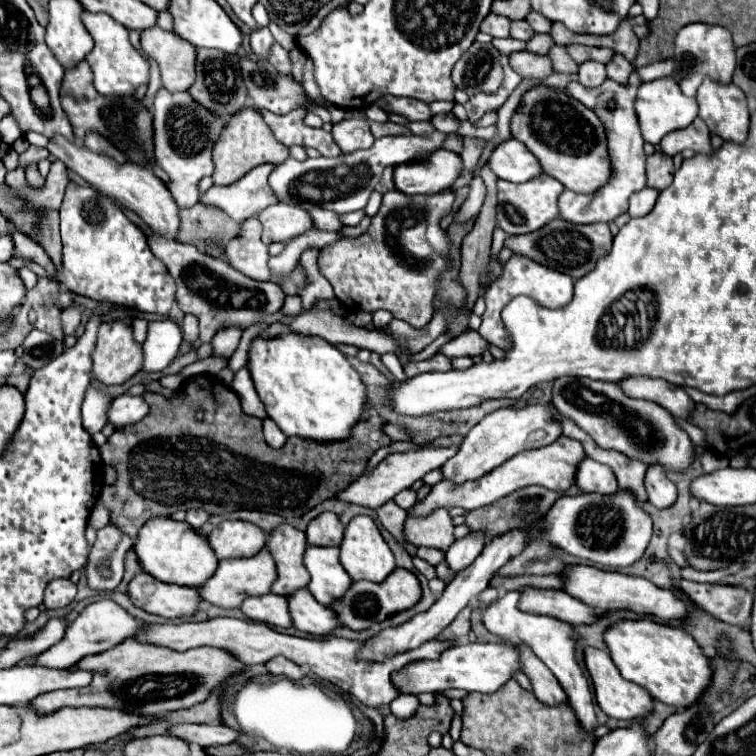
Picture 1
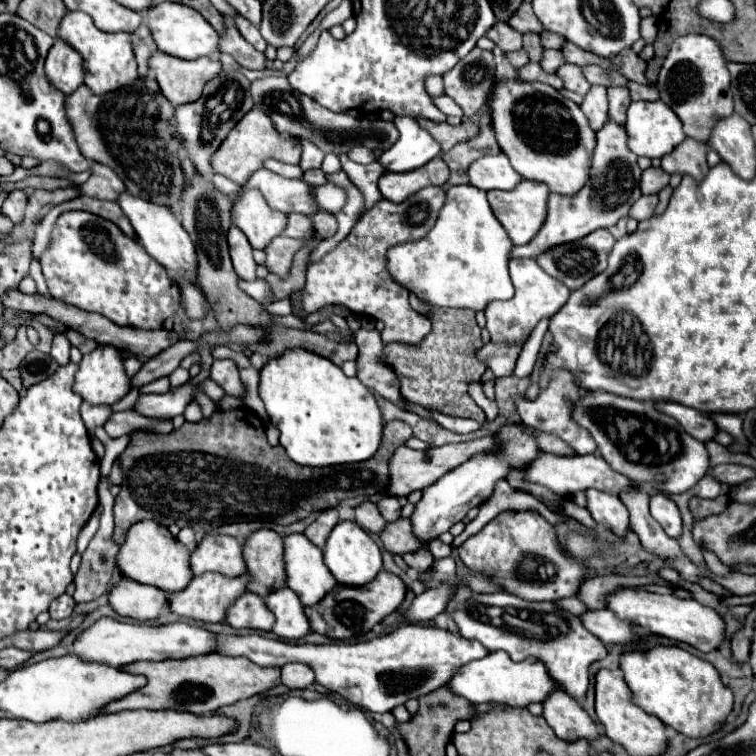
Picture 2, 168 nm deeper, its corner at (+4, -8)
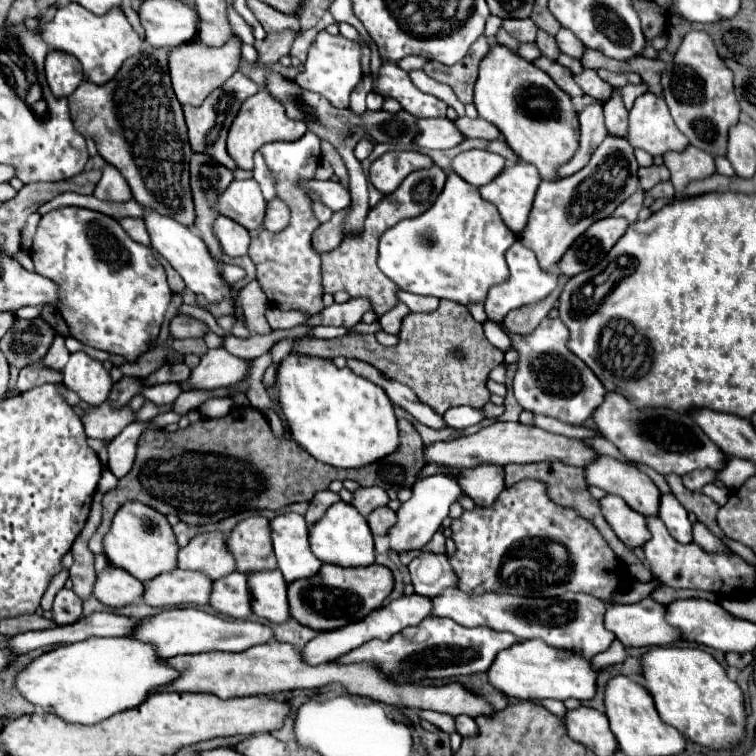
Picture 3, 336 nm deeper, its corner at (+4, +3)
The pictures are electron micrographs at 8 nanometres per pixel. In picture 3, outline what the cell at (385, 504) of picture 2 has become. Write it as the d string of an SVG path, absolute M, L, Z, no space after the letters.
M359 488L353 494L353 506L363 514L369 516L375 508L379 506L387 506L389 504L389 496L383 488Z

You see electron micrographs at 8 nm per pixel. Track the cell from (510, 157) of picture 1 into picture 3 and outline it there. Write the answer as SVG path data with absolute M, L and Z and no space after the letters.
M467 150L453 158L453 172L473 186L489 184L505 170L507 160L489 150Z

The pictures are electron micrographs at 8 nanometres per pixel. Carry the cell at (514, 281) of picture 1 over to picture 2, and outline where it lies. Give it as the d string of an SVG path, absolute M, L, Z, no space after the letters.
M511 259L509 273L511 273L511 281L515 285L513 299L493 301L485 309L487 331L491 333L493 343L517 343L517 341L525 339L543 317L555 315L565 305L565 301L569 299L569 293L571 293L563 283L559 283L559 279L553 279L551 275L547 275L533 259Z

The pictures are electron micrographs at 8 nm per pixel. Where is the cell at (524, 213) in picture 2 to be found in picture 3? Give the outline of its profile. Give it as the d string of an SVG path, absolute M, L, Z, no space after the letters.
M519 162L505 168L495 180L481 186L481 196L493 202L509 230L521 234L527 226L529 212L535 200L535 192L541 184L541 176L535 166Z

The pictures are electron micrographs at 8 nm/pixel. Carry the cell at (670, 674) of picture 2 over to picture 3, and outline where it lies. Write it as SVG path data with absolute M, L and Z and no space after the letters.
M655 646L647 654L641 656L641 670L643 670L641 672L643 684L649 690L649 694L653 696L653 702L655 702L655 708L657 708L661 720L671 724L673 728L677 728L685 738L689 738L701 746L709 746L709 748L729 748L743 738L743 734L745 734L743 692L733 680L727 678L725 668L709 652L705 652L701 648L689 648L689 646L685 646L685 648Z

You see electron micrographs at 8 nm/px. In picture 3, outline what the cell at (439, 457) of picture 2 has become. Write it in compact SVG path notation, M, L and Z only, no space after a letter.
M493 422L491 426L485 426L471 436L455 438L449 442L433 442L423 448L423 458L427 464L433 462L451 468L475 468L477 464L505 466L511 462L563 462L571 466L583 466L595 456L597 454L589 446L585 446L583 440L553 434L535 426L525 426L521 422Z

